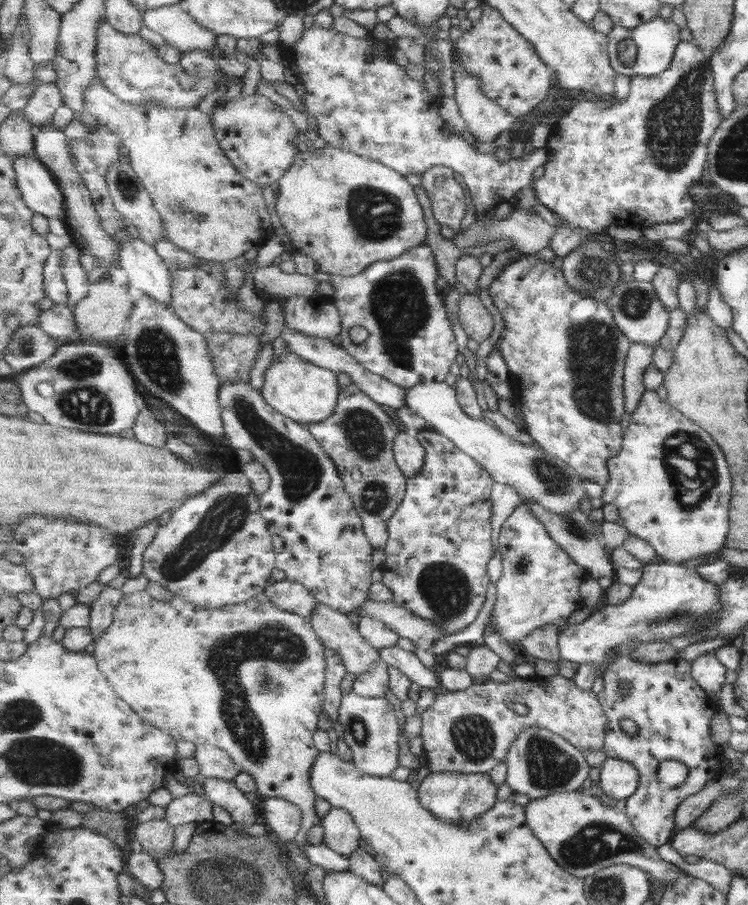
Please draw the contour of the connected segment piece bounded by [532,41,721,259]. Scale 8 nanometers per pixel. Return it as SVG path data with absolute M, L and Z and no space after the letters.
M694 41L679 43L673 62L665 72L657 76L637 75L632 77L630 95L627 98L614 97L612 100L608 100L607 98L591 99L590 97L588 100L575 104L571 110L551 125L549 135L550 159L544 166L543 176L535 179L532 186L533 190L536 190L539 202L563 221L561 224L562 230L555 234L549 246L553 250L553 254L563 259L579 247L579 244L586 240L587 236L606 235L605 230L611 225L630 226L641 230L655 224L677 223L679 220L691 216L693 210L699 206L695 203L695 199L691 197L691 188L703 176L703 164L705 164L705 156L708 156L708 143L720 122L721 116L718 111L717 98L714 96L713 70L710 68L709 58Z

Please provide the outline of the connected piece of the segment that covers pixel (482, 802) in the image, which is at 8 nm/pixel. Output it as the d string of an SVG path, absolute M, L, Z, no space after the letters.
M433 772L417 785L421 805L431 810L439 820L451 825L464 826L479 819L481 815L491 811L498 802L498 785L489 773L469 775L464 772Z

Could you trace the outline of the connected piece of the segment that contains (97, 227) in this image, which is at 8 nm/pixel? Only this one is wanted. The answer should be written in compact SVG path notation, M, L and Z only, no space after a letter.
M47 124L41 127L41 132L34 136L35 139L35 156L44 162L53 173L58 183L61 185L63 195L66 197L66 210L69 216L71 225L77 228L79 235L85 239L83 253L91 253L95 257L99 257L101 267L105 271L109 271L111 266L120 259L120 252L117 251L118 242L115 242L101 226L101 218L95 210L91 192L87 190L86 182L80 175L75 164L75 157L73 156L70 140L63 134L62 129L54 127L52 124Z

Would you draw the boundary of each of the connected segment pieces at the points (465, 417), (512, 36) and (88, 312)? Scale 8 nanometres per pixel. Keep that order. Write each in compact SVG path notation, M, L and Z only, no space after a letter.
M445 382L418 384L406 389L406 405L422 416L431 430L448 436L463 452L479 461L493 480L514 487L520 497L526 496L536 500L558 515L568 515L579 509L583 498L591 499L584 487L583 477L567 462L536 444L527 446L513 440L488 420L471 418L459 404L455 386L451 387Z
M484 3L482 15L471 28L454 42L465 68L478 78L481 90L497 101L509 114L521 118L539 106L555 82L554 71L518 29L499 12L499 9Z
M98 276L98 281L91 284L88 295L75 303L73 307L79 333L89 341L112 342L126 332L135 302L129 298L127 285L115 284L109 276Z

